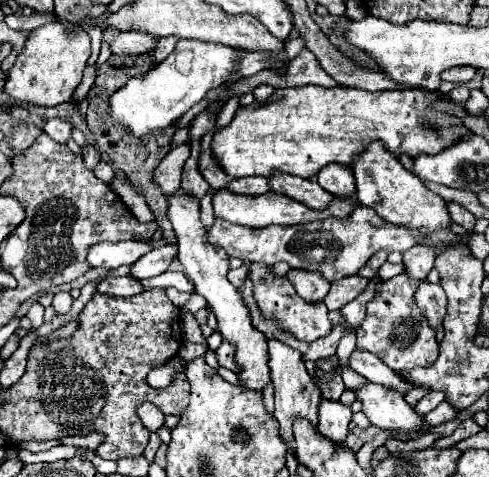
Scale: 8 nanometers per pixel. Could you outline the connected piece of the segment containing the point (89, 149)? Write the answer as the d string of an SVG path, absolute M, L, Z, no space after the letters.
M94 144L84 146L82 156L84 156L84 164L86 164L88 168L94 168L94 166L100 162L100 152L96 150L96 146L94 146Z

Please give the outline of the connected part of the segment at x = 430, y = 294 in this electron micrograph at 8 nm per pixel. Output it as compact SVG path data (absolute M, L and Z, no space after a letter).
M422 282L414 298L416 298L418 308L424 310L426 318L428 318L428 324L432 328L442 326L444 314L446 314L446 294L444 294L442 286L440 284Z

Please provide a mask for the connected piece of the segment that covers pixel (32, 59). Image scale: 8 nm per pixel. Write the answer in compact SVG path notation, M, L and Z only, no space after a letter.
M54 20L28 34L24 50L18 54L14 66L8 72L6 92L8 96L38 106L58 106L72 98L72 92L82 82L82 70L90 58L90 36L82 28L68 28Z

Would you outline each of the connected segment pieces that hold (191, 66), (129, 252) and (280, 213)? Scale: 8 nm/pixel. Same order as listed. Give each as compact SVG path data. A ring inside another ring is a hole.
M302 38L286 40L286 52L282 54L238 54L234 48L224 44L212 44L202 40L180 40L176 50L160 62L146 76L130 78L130 82L112 94L110 110L116 122L134 132L136 136L144 136L158 128L166 128L176 118L186 114L194 104L198 104L210 90L224 84L232 74L238 78L254 76L256 72L270 68L272 60L292 60L304 48Z
M126 240L126 242L98 242L88 250L88 262L94 268L118 268L132 266L140 256L150 252L152 246L148 242Z
M218 190L214 194L214 214L222 220L228 220L232 224L242 224L248 228L266 228L272 224L280 224L280 226L292 226L292 224L306 224L306 222L314 222L314 220L326 220L326 218L348 218L354 208L358 208L360 204L356 200L334 200L332 204L328 204L328 208L324 210L312 210L306 204L300 204L288 196L280 196L274 192L266 192L262 196L240 196L240 194L232 194L228 190Z

